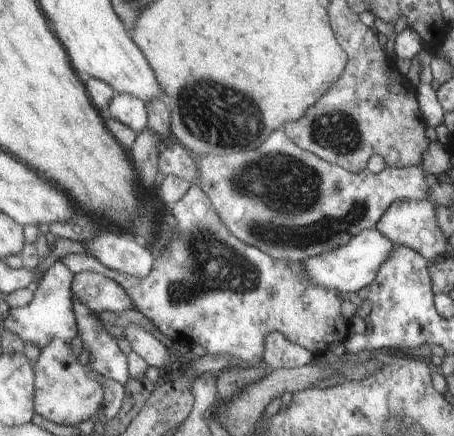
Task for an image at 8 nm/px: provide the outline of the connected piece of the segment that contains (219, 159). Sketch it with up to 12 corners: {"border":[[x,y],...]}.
{"border":[[276,130],[196,158],[226,228],[304,262],[426,200],[422,166],[348,172]]}

